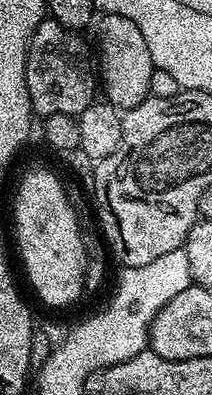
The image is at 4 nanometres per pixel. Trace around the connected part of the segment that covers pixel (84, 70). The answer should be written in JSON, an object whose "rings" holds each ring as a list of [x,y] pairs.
{"rings":[[[45,18],[36,28],[26,54],[26,90],[37,117],[50,114],[79,117],[97,99],[98,76],[94,71],[94,56],[88,53],[80,36],[83,35],[51,18]]]}

